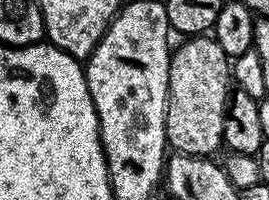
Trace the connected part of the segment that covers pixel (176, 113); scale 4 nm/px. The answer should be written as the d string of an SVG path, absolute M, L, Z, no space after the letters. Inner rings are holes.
M189 36L169 59L165 140L170 151L207 158L222 149L223 118L231 91L231 59L212 36Z

